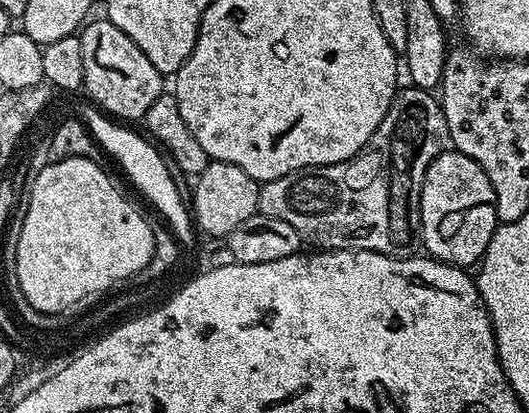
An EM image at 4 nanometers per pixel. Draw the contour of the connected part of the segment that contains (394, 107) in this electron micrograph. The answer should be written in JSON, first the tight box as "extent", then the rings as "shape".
{"extent":[258,86,448,259],"shape":[[[404,86],[389,105],[373,137],[369,137],[354,159],[348,159],[346,163],[330,163],[327,167],[308,167],[306,171],[294,171],[262,184],[258,214],[289,221],[300,237],[316,243],[314,246],[319,249],[376,251],[382,255],[394,255],[396,259],[414,256],[421,247],[419,198],[423,178],[432,161],[445,150],[448,139],[440,100],[420,87]]]}

